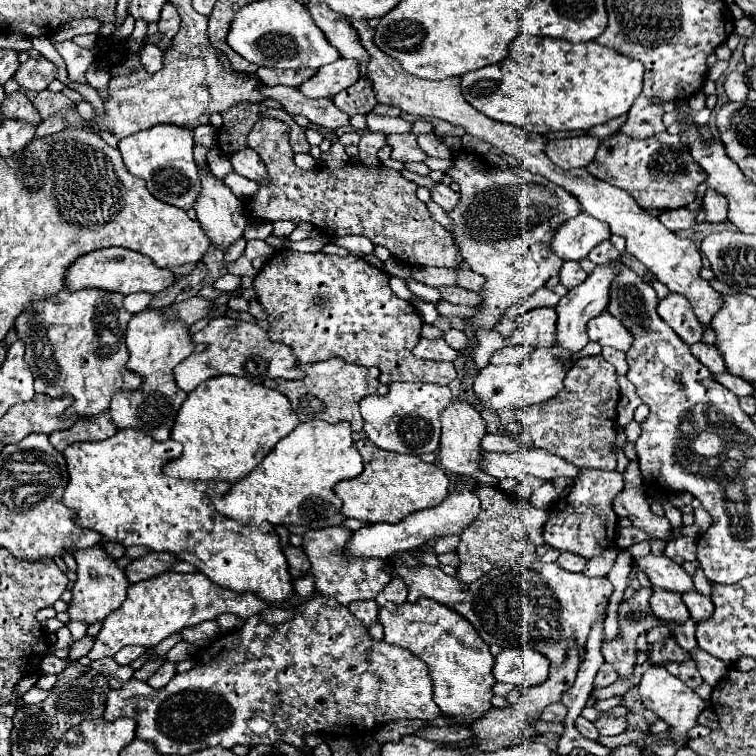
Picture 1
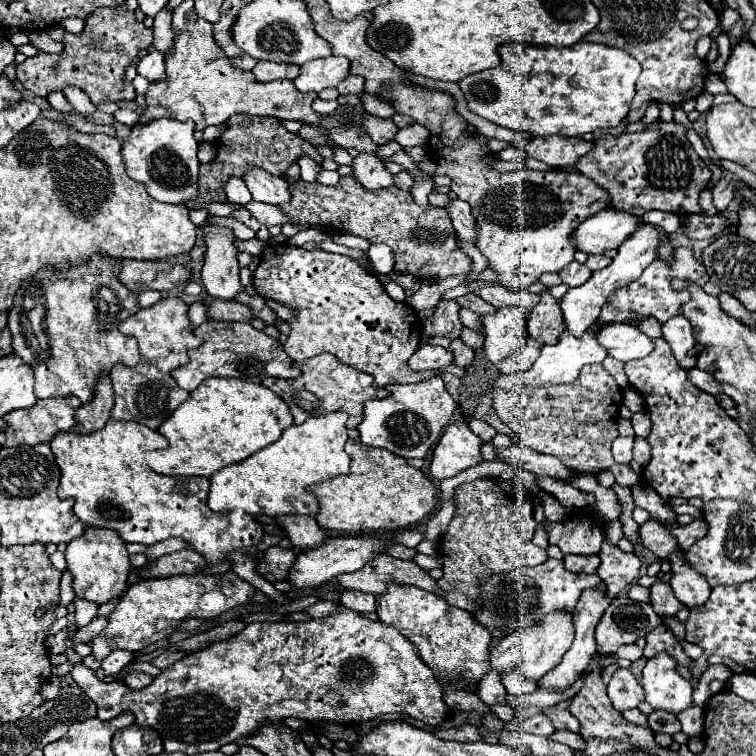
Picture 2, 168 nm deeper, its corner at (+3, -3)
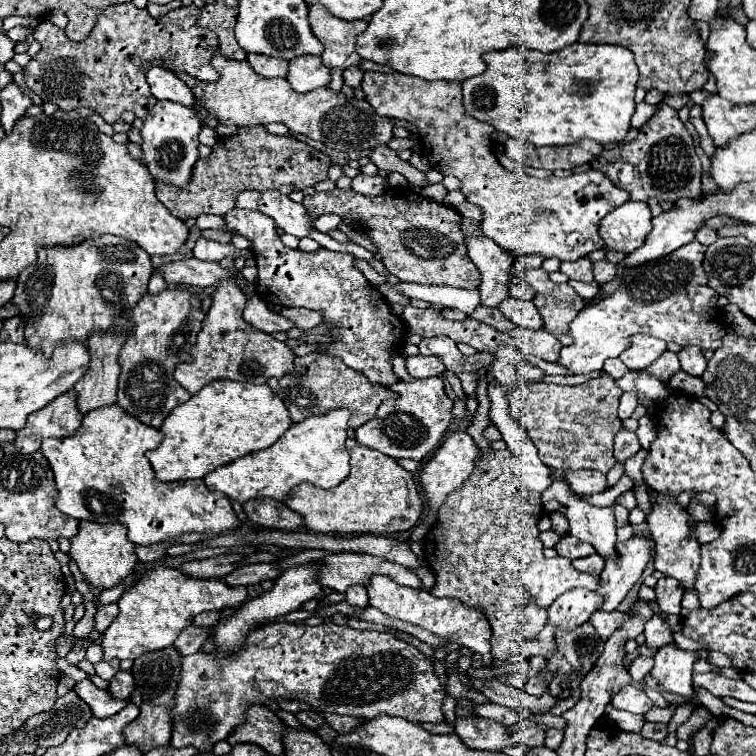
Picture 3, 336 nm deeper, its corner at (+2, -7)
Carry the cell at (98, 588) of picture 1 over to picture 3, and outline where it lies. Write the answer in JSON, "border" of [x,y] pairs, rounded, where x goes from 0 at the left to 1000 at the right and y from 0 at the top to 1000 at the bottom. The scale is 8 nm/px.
{"border":[[[107,689],[102,710],[94,713],[94,739],[102,745],[110,769],[118,776],[126,776],[131,782],[149,779],[163,771],[165,763],[171,763],[181,747],[179,721],[168,713],[168,700],[155,692],[123,692],[123,689]]]}

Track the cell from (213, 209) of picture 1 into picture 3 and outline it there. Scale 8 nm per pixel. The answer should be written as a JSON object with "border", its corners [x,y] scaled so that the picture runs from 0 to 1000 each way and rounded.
{"border":[[[295,369],[284,377],[282,401],[269,422],[269,433],[261,443],[261,454],[253,462],[255,480],[234,483],[231,501],[258,522],[274,507],[284,501],[308,501],[324,507],[351,507],[358,499],[374,499],[388,488],[388,464],[377,454],[366,454],[364,448],[343,435],[335,435],[329,427],[321,425],[319,414],[324,406],[324,390],[313,380],[311,372]]]}

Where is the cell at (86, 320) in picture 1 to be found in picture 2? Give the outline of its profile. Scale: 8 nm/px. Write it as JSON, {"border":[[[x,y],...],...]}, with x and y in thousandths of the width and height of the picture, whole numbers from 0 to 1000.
{"border":[[[122,335],[119,345],[114,345],[111,351],[90,353],[90,358],[58,353],[53,356],[53,361],[45,361],[26,374],[19,403],[11,411],[11,433],[16,438],[19,467],[26,470],[45,488],[45,517],[50,528],[98,522],[108,533],[116,533],[124,525],[124,509],[135,493],[146,493],[153,480],[180,483],[185,478],[180,448],[156,438],[156,430],[185,409],[183,388],[172,385],[156,369],[156,358],[159,343]]]}

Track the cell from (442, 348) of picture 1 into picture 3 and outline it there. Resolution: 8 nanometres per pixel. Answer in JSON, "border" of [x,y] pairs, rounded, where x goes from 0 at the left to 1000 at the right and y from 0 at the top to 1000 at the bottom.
{"border":[[[544,470],[538,472],[538,491],[549,501],[565,501],[573,496],[583,496],[589,491],[589,483],[581,472],[575,470]]]}

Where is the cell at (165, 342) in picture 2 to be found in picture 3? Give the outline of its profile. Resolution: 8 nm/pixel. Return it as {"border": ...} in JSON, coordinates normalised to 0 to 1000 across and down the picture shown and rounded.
{"border":[[[218,382],[210,390],[192,390],[176,409],[173,409],[173,425],[179,430],[176,443],[168,448],[157,467],[157,483],[160,483],[160,496],[157,496],[157,522],[155,522],[155,536],[168,544],[176,552],[184,552],[184,557],[213,565],[216,552],[231,541],[237,533],[245,533],[253,522],[229,501],[229,491],[237,480],[250,480],[253,478],[253,459],[258,456],[258,446],[266,435],[271,414],[266,411],[266,398],[253,390],[247,382]]]}

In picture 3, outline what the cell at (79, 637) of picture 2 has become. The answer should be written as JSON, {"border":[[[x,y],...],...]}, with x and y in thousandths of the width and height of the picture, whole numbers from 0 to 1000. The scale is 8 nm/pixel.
{"border":[[[144,798],[144,800],[128,803],[128,811],[126,811],[126,835],[128,835],[131,840],[136,840],[136,837],[142,835],[142,829],[147,827],[147,821],[152,819],[155,811],[157,811],[155,798]]]}

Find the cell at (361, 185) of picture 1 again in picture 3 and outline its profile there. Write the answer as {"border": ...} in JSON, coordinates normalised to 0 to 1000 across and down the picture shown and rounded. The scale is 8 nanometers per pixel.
{"border":[[[440,250],[401,263],[406,284],[414,290],[443,282],[451,290],[472,295],[496,321],[507,351],[528,372],[560,377],[597,377],[626,382],[636,374],[628,348],[618,340],[615,311],[610,308],[610,284],[599,274],[567,266],[546,250],[512,250],[509,258],[475,258],[467,250]]]}

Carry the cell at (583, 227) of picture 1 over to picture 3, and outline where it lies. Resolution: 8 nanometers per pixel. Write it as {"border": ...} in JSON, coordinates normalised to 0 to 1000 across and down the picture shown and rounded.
{"border":[[[829,266],[795,290],[792,308],[803,332],[835,335],[851,324],[861,303],[861,279],[856,271]]]}

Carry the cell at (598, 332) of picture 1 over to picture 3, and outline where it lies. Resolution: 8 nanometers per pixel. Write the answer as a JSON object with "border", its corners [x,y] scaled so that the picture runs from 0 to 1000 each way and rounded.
{"border":[[[837,443],[835,446],[835,459],[827,462],[819,475],[835,488],[853,488],[856,483],[861,483],[877,464],[882,462],[882,454],[869,448],[869,446],[858,446],[858,443]]]}

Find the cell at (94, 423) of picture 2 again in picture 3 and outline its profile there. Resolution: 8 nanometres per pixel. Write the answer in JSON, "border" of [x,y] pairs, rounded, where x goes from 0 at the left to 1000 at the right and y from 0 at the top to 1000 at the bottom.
{"border":[[[152,438],[152,440],[123,440],[120,446],[120,454],[118,454],[118,488],[115,493],[99,507],[99,515],[104,520],[104,528],[102,528],[102,541],[115,549],[118,544],[123,541],[131,541],[131,538],[142,538],[142,536],[149,536],[152,533],[152,525],[155,525],[155,501],[157,501],[157,483],[155,483],[155,470],[157,470],[157,462],[160,456],[165,454],[168,448],[168,440],[165,438]]]}

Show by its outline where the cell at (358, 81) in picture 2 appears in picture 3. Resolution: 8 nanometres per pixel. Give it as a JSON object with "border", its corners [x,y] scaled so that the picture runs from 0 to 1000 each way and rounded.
{"border":[[[467,89],[467,91],[456,91],[454,94],[454,110],[462,112],[462,115],[475,115],[480,107],[480,94],[475,89]]]}

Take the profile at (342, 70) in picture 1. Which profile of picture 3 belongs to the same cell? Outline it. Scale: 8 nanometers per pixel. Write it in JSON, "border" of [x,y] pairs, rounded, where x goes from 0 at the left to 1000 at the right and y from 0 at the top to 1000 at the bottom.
{"border":[[[419,73],[393,75],[382,83],[380,107],[393,123],[406,123],[419,115],[433,115],[438,110],[438,91]]]}

